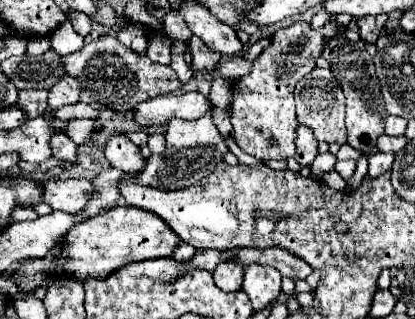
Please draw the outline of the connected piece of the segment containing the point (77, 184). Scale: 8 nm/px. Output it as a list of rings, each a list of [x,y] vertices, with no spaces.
[[[69,178],[69,180],[45,180],[43,202],[49,204],[53,210],[63,210],[75,214],[83,210],[91,194],[91,182],[85,178]]]

